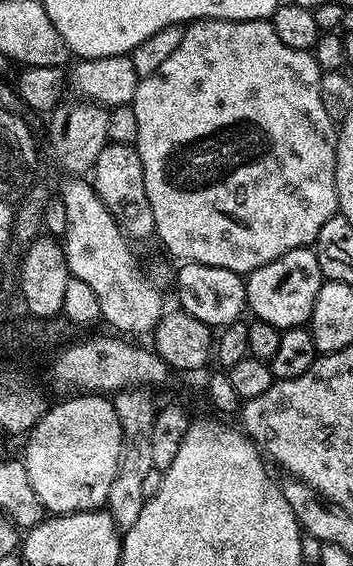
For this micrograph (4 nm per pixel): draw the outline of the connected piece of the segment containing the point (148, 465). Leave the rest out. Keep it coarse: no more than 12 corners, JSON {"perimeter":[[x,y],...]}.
{"perimeter":[[146,389],[112,402],[122,456],[106,507],[125,529],[147,499],[152,425],[158,411]]}

